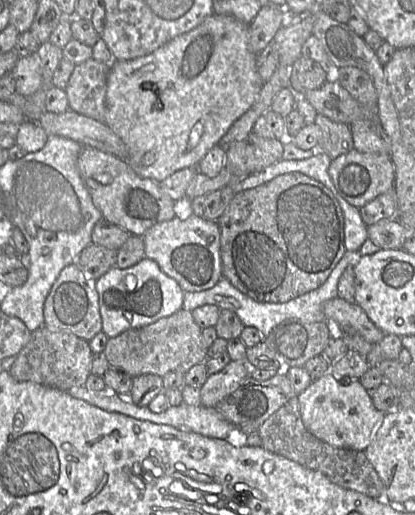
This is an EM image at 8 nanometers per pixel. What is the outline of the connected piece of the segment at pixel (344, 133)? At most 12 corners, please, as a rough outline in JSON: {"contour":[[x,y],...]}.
{"contour":[[318,114],[315,153],[332,159],[354,149],[351,127]]}

